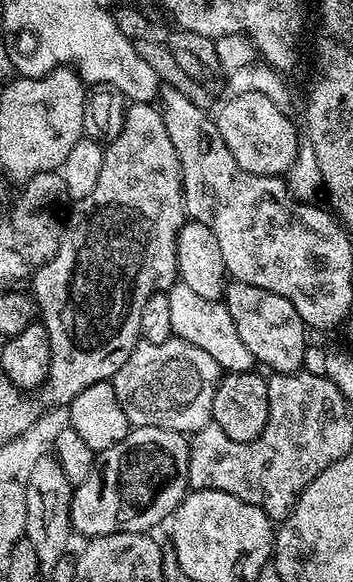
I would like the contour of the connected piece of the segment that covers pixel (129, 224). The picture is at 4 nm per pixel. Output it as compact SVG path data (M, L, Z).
M129 103L125 109L125 120L119 137L115 137L115 141L105 147L103 173L99 173L99 185L95 185L95 189L91 189L91 193L87 197L78 199L72 204L71 210L64 220L62 239L59 241L59 249L55 253L54 259L38 266L31 275L31 283L33 279L31 294L37 305L40 322L45 324L51 341L49 374L45 376L39 388L43 402L69 404L75 397L79 397L79 393L83 393L83 389L87 389L87 385L112 380L113 374L120 369L123 361L127 361L127 357L131 357L131 353L137 348L141 339L139 313L143 313L143 305L147 301L147 297L151 297L156 291L168 292L169 288L178 282L177 235L185 222L187 222L187 216L185 214L185 190L181 180L181 162L175 153L175 145L171 145L171 137L167 137L167 125L163 121L160 110L153 103Z

